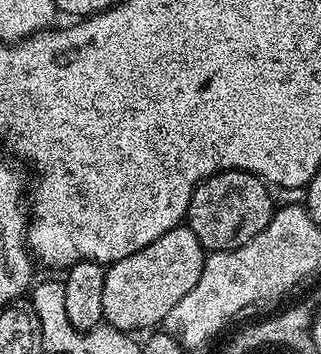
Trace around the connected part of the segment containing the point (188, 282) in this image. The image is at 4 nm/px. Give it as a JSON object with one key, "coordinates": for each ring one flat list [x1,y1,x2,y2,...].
{"coordinates":[[180,225,169,229,157,241,145,245,129,257,110,264,105,270,105,293,102,294,103,317,110,326,128,333,155,329,168,318,172,309,201,281,205,249,191,228]]}

